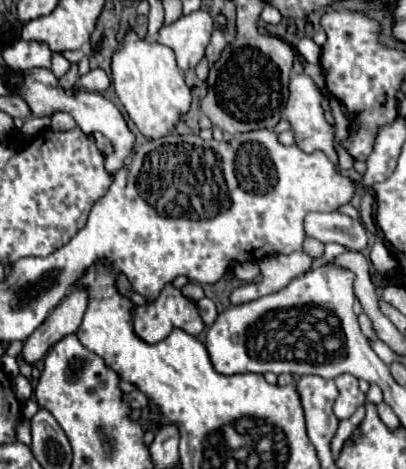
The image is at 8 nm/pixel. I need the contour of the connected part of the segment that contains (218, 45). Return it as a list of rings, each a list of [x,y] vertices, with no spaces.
[[[215,30],[211,36],[211,42],[207,46],[207,52],[205,52],[205,58],[209,60],[209,64],[215,64],[215,60],[219,60],[219,52],[223,52],[225,46],[227,46],[227,40],[225,40],[223,32]]]

